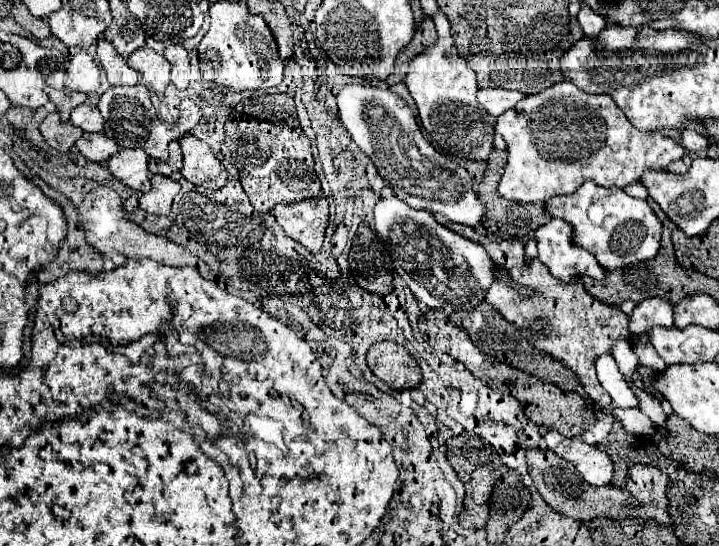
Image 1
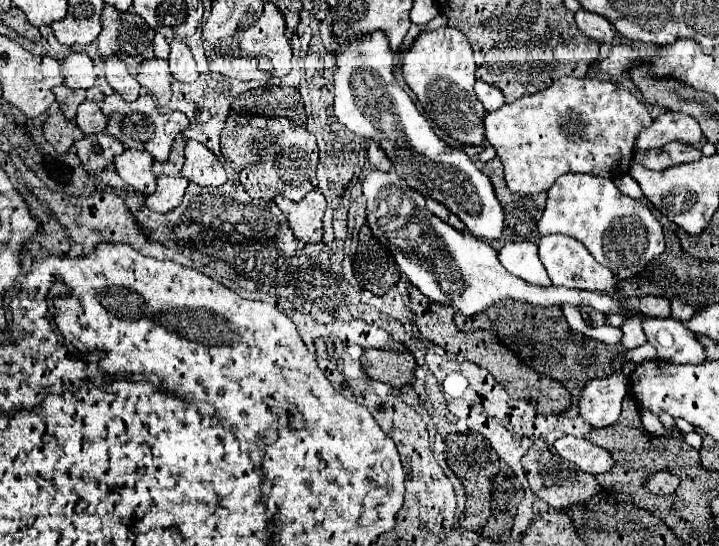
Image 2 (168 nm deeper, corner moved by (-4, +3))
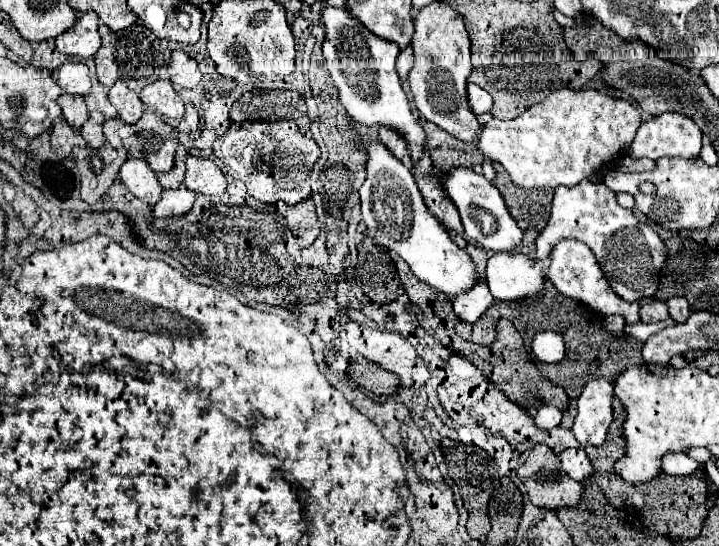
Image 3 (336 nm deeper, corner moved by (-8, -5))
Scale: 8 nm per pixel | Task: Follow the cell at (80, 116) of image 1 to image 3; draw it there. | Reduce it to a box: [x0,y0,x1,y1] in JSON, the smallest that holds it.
[81,111,105,147]

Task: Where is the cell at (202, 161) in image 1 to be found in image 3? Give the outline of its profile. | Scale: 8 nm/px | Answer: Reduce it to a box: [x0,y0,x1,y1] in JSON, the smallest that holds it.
[183,155,227,195]

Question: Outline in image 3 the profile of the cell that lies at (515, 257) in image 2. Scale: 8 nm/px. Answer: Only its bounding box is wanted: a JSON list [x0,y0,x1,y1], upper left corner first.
[487,253,550,301]

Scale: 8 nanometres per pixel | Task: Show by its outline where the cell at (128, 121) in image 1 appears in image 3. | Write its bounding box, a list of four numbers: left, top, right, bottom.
[103,109,179,173]

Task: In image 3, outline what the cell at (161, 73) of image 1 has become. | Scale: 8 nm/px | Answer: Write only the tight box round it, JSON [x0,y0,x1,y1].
[139,79,183,117]

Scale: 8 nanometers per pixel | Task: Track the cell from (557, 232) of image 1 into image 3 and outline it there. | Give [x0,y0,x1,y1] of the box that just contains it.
[547,239,641,325]

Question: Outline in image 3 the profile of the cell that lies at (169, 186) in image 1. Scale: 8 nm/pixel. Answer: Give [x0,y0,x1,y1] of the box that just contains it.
[153,187,195,219]

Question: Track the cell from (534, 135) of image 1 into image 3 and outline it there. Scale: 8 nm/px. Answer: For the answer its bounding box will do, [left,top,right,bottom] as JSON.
[481,87,639,187]

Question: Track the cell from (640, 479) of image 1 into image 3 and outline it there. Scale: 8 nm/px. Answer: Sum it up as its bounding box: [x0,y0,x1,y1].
[517,445,583,507]

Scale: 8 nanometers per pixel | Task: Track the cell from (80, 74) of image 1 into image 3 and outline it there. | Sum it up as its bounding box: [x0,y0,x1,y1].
[53,63,91,95]

